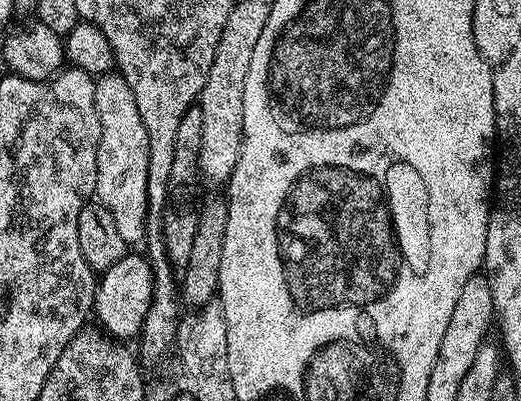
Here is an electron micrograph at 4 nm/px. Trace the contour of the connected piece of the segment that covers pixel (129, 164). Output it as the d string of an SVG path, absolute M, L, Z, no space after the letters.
M105 74L96 80L94 106L98 110L100 144L98 146L98 174L95 199L113 215L128 246L139 245L145 239L148 217L146 178L150 166L150 142L146 138L146 126L142 126L142 114L138 114L138 102L118 74Z

